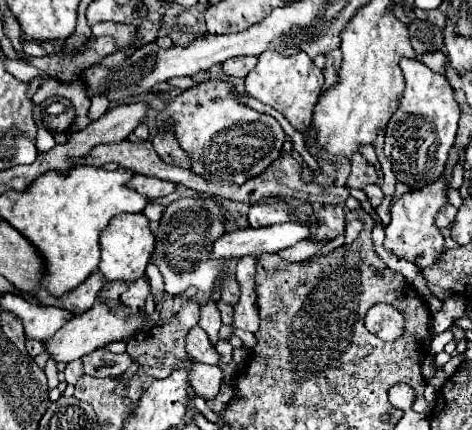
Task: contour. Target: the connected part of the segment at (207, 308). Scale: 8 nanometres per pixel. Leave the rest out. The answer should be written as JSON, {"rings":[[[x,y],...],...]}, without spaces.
{"rings":[[[210,299],[208,303],[201,307],[198,325],[208,333],[210,341],[216,345],[222,321],[220,321],[220,309],[218,309],[218,305],[216,305],[214,299]]]}

